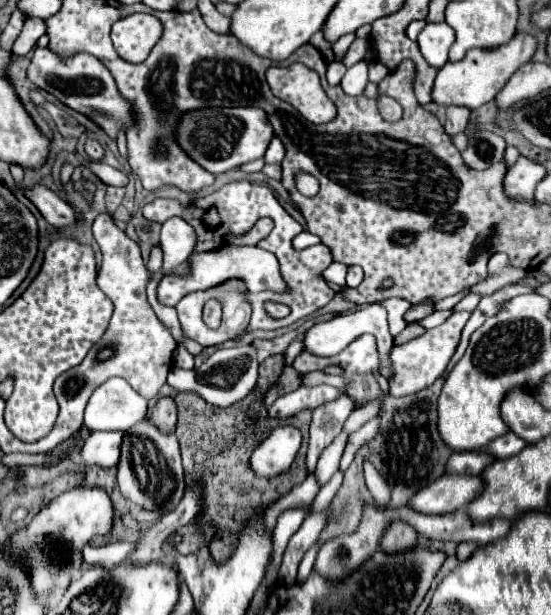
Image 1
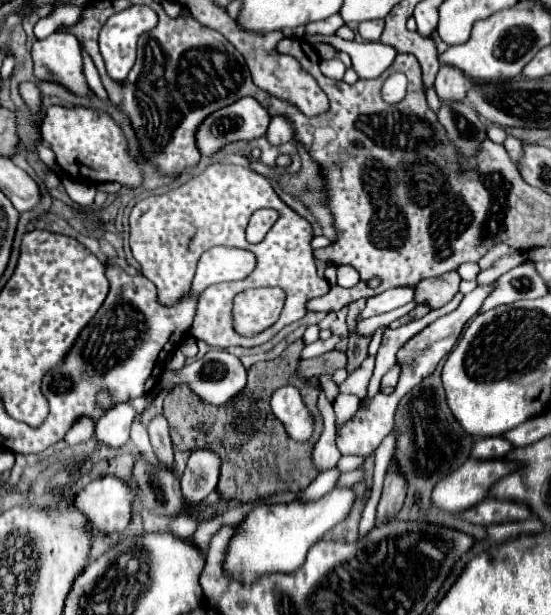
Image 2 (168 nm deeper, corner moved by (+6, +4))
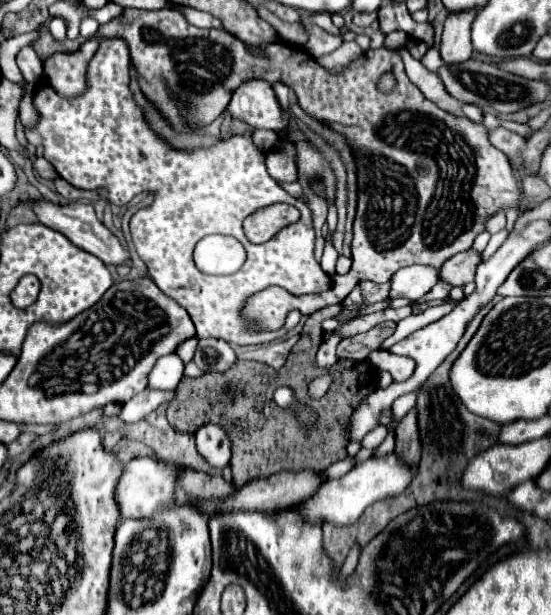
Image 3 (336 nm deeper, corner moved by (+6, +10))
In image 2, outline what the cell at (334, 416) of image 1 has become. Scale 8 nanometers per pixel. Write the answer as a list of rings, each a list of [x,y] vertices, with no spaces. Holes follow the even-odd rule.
[[[366,357],[362,365],[352,375],[348,375],[348,379],[338,387],[340,393],[354,393],[362,399],[366,395],[368,381],[372,377],[372,369],[374,369],[374,357]]]

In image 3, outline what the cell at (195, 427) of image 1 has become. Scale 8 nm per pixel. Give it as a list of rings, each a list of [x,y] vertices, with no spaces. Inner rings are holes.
[[[332,305],[332,307],[324,307],[324,309],[316,311],[312,317],[308,317],[304,323],[304,329],[300,333],[298,343],[292,347],[288,361],[280,371],[264,365],[264,363],[258,363],[258,361],[240,359],[240,361],[236,361],[236,365],[232,365],[224,373],[204,373],[202,377],[196,377],[196,379],[182,377],[180,385],[176,387],[176,397],[168,403],[170,425],[180,433],[194,433],[200,425],[206,425],[206,423],[220,425],[228,433],[228,437],[232,437],[232,461],[230,461],[230,465],[232,465],[236,485],[242,485],[246,481],[260,479],[260,477],[264,479],[264,477],[270,477],[278,471],[304,471],[308,467],[312,471],[324,471],[326,467],[344,459],[348,455],[346,445],[348,445],[348,435],[350,435],[350,417],[352,417],[354,409],[360,405],[360,401],[378,389],[378,369],[368,359],[364,359],[364,361],[340,359],[336,365],[332,365],[328,369],[316,365],[316,351],[324,341],[322,321],[336,317],[342,309],[344,309],[344,305]],[[326,373],[334,375],[332,387],[328,389],[328,393],[322,399],[312,399],[308,395],[308,383],[320,375],[326,375]],[[282,385],[292,387],[296,393],[296,399],[302,405],[308,405],[310,409],[316,411],[318,423],[312,429],[304,429],[294,411],[282,409],[274,403],[272,395]]]

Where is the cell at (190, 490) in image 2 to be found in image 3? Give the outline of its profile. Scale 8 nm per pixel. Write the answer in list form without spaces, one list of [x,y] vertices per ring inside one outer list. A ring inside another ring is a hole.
[[[202,425],[196,433],[196,447],[202,457],[214,467],[226,467],[232,457],[232,443],[226,431],[218,425]]]

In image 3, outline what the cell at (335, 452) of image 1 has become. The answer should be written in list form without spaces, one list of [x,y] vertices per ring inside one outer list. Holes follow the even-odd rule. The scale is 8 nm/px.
[[[412,265],[400,269],[392,277],[392,289],[390,297],[408,297],[408,299],[422,299],[436,283],[440,281],[440,269],[434,269],[430,265]]]

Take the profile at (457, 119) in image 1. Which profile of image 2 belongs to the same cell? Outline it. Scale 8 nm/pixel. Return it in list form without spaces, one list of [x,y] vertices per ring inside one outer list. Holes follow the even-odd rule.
[[[440,67],[434,89],[440,101],[464,101],[468,79],[464,79],[464,75],[460,75],[460,71],[456,71],[454,67]]]

